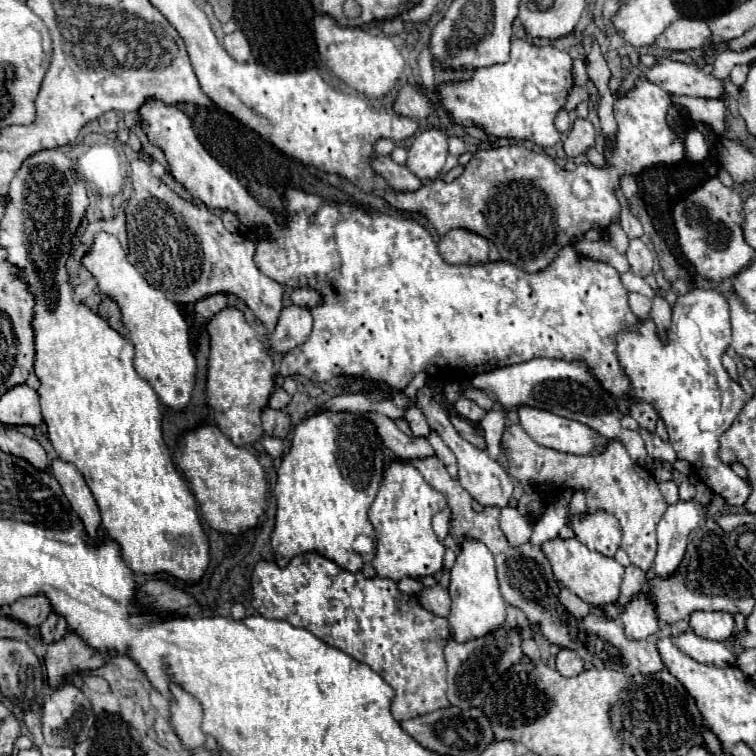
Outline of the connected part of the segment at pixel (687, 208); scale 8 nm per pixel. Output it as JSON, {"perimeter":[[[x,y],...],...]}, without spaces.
{"perimeter":[[[718,178],[708,180],[686,200],[676,204],[672,216],[678,230],[682,252],[700,276],[712,282],[722,282],[750,264],[754,250],[746,244],[742,234],[742,198],[734,188],[724,186]]]}

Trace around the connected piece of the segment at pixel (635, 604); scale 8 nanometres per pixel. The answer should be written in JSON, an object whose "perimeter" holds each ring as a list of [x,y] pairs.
{"perimeter":[[[636,596],[628,608],[620,614],[620,622],[624,626],[624,632],[630,640],[644,640],[658,632],[658,620],[656,620],[656,608],[646,596]]]}

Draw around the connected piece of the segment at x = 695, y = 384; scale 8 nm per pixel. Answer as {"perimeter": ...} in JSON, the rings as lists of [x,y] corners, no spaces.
{"perimeter":[[[694,288],[688,294],[678,296],[672,310],[672,326],[666,334],[668,344],[662,342],[652,320],[644,320],[636,328],[620,332],[616,340],[618,360],[632,386],[630,400],[618,402],[620,412],[628,414],[632,402],[650,402],[668,428],[668,442],[676,456],[690,462],[700,482],[722,496],[728,506],[742,506],[752,488],[718,458],[720,432],[730,428],[742,406],[748,402],[746,392],[728,376],[720,360],[730,344],[730,308],[726,298],[704,288]]]}

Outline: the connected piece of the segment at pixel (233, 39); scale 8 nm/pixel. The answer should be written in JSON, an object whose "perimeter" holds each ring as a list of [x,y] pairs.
{"perimeter":[[[236,30],[236,32],[228,34],[228,36],[224,36],[222,46],[226,48],[226,52],[228,52],[236,62],[246,62],[246,60],[250,58],[248,40],[246,40],[246,36],[244,36],[240,30]]]}

